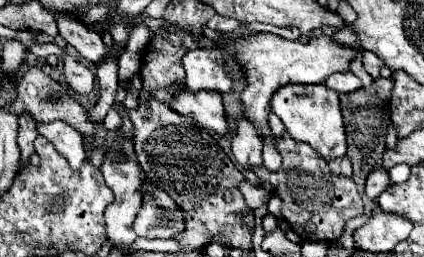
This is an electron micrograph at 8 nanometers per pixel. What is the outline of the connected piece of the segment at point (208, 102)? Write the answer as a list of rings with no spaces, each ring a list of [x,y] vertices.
[[[179,91],[175,95],[175,99],[171,101],[171,109],[175,109],[177,113],[195,119],[199,125],[203,125],[209,131],[215,131],[217,135],[229,135],[229,123],[227,123],[227,115],[225,115],[225,107],[221,101],[221,95],[215,91],[199,91],[199,93],[191,93],[191,91]]]

